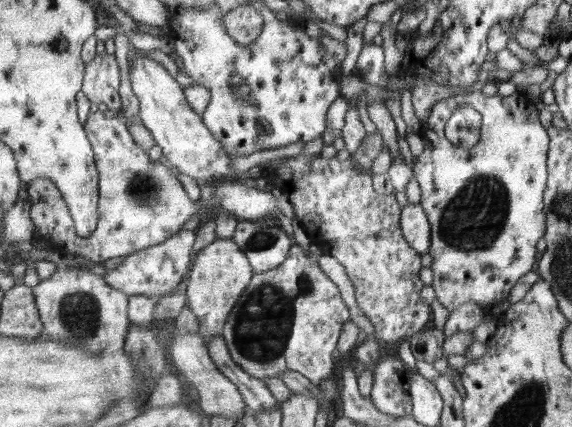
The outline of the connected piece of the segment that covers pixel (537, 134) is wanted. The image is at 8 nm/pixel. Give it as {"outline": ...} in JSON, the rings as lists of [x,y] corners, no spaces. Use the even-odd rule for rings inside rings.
{"outline":[[[468,92],[461,97],[457,98],[451,96],[440,102],[438,102],[430,112],[430,117],[425,123],[422,123],[422,129],[420,136],[424,141],[424,150],[420,155],[413,157],[416,179],[418,179],[422,189],[422,206],[425,213],[428,215],[429,222],[431,223],[431,251],[433,269],[433,284],[437,293],[437,300],[443,307],[448,310],[458,308],[458,306],[468,303],[476,302],[480,304],[482,308],[486,309],[494,304],[494,302],[501,302],[507,299],[511,293],[511,289],[528,274],[530,269],[534,268],[534,257],[536,257],[536,251],[534,251],[534,245],[538,243],[538,239],[544,235],[544,213],[542,213],[542,191],[545,188],[546,181],[546,145],[548,145],[548,137],[546,137],[546,131],[544,127],[538,123],[538,111],[534,107],[534,103],[528,103],[524,99],[524,95],[520,94],[520,103],[516,109],[506,109],[506,103],[508,99],[512,97],[508,95],[502,97],[498,94],[494,94],[489,97],[480,95],[478,92]],[[461,103],[474,105],[481,115],[482,120],[480,122],[480,139],[476,142],[476,146],[472,148],[463,148],[455,146],[447,137],[446,126],[448,120],[452,117],[452,114],[456,111],[456,108]]]}

